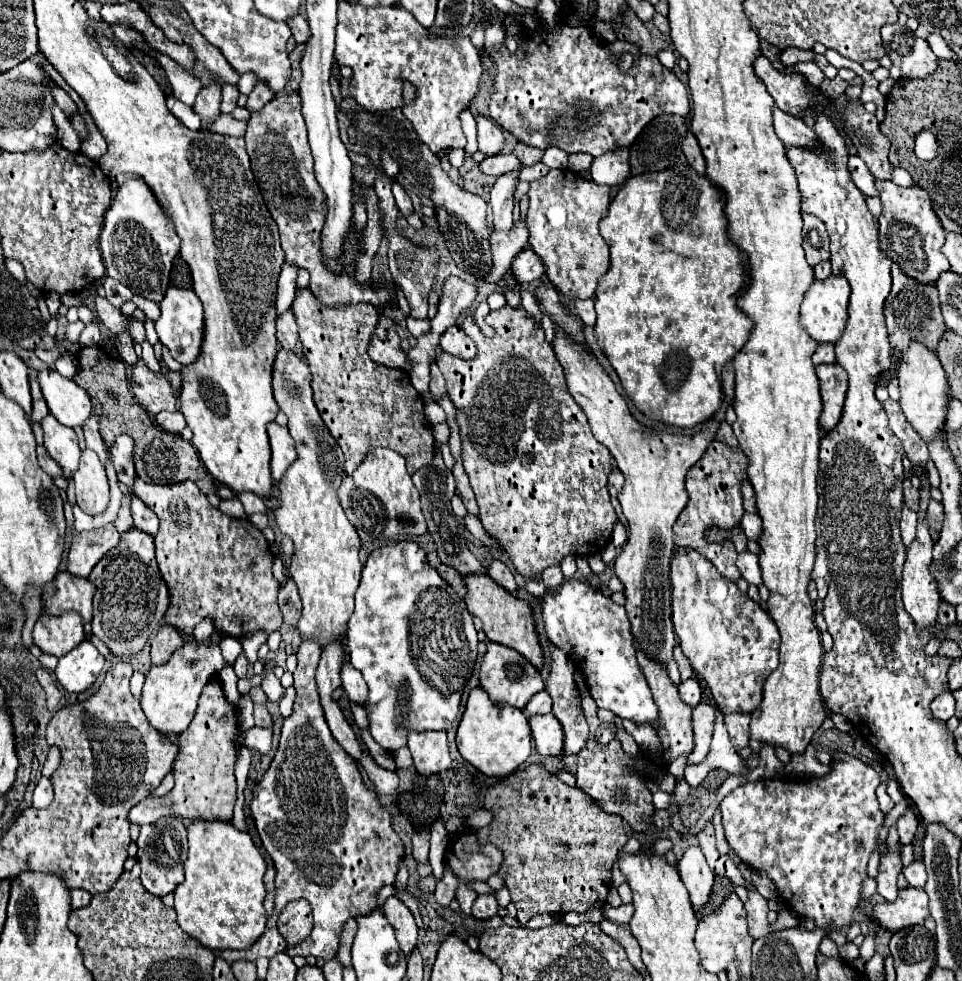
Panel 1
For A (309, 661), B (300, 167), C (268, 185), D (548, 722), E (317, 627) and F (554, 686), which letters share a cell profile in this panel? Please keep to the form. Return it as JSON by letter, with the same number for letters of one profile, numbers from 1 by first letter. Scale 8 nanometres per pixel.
{"A":1,"B":2,"C":2,"D":3,"E":4,"F":5}

